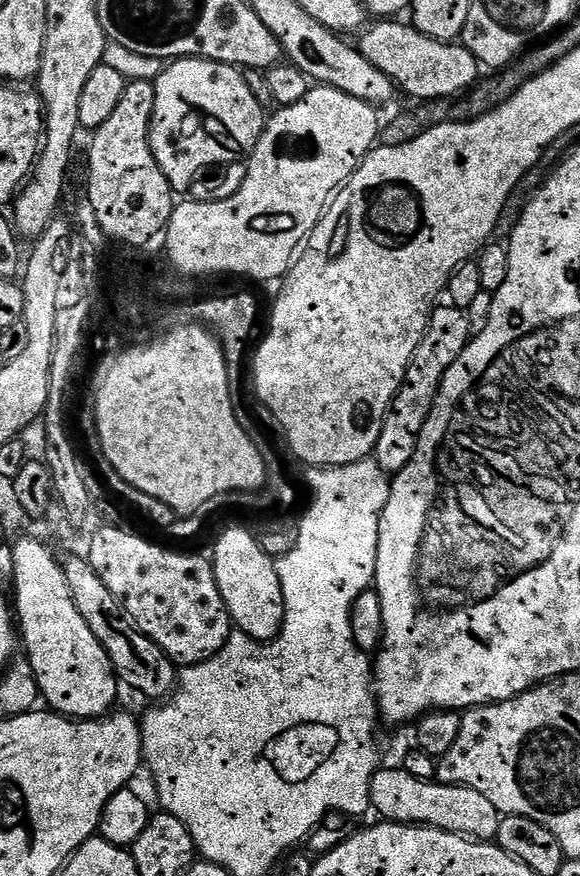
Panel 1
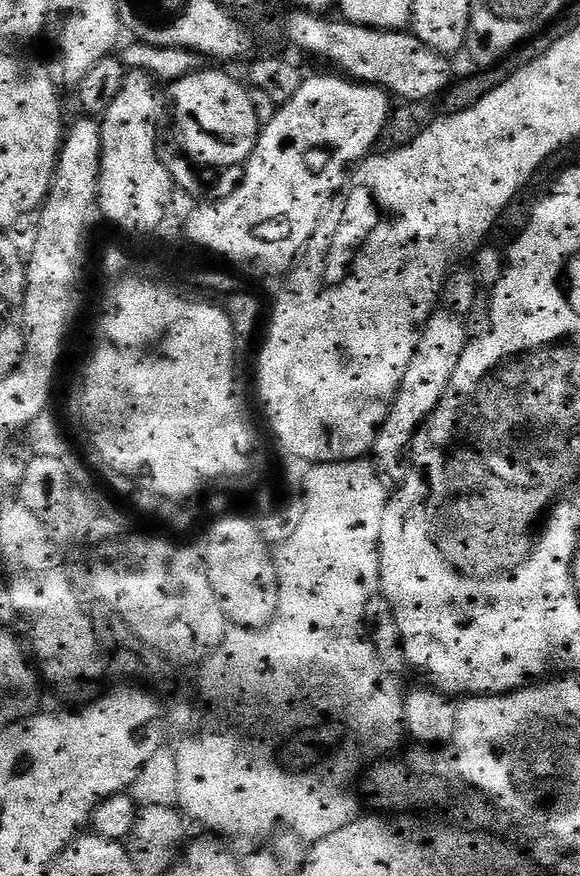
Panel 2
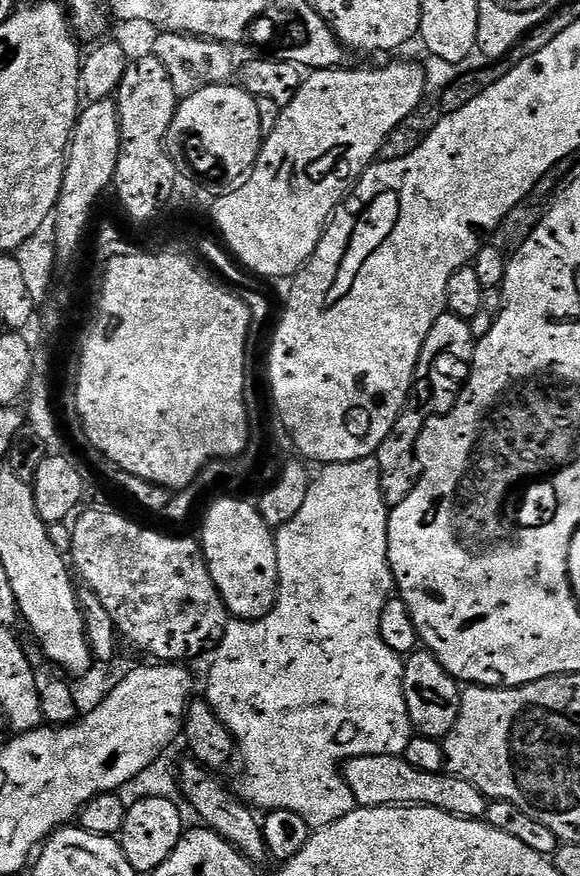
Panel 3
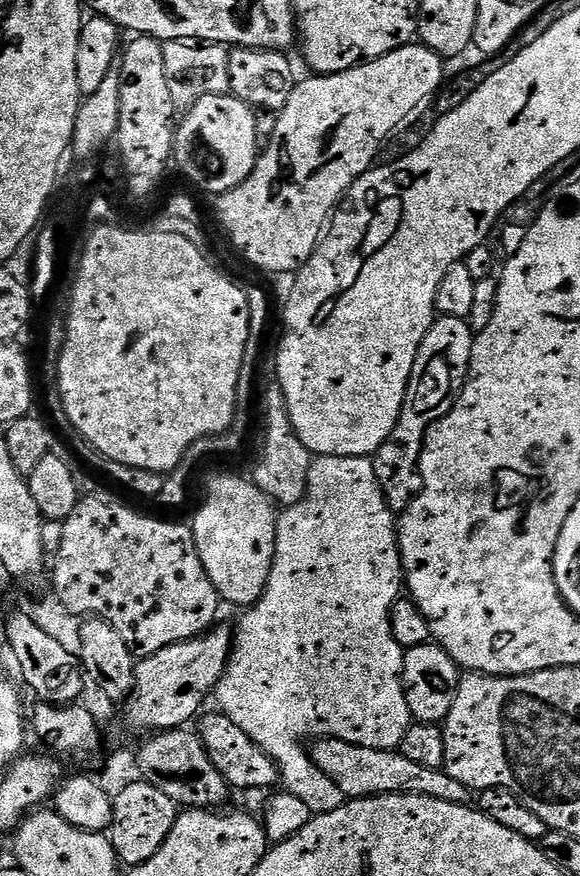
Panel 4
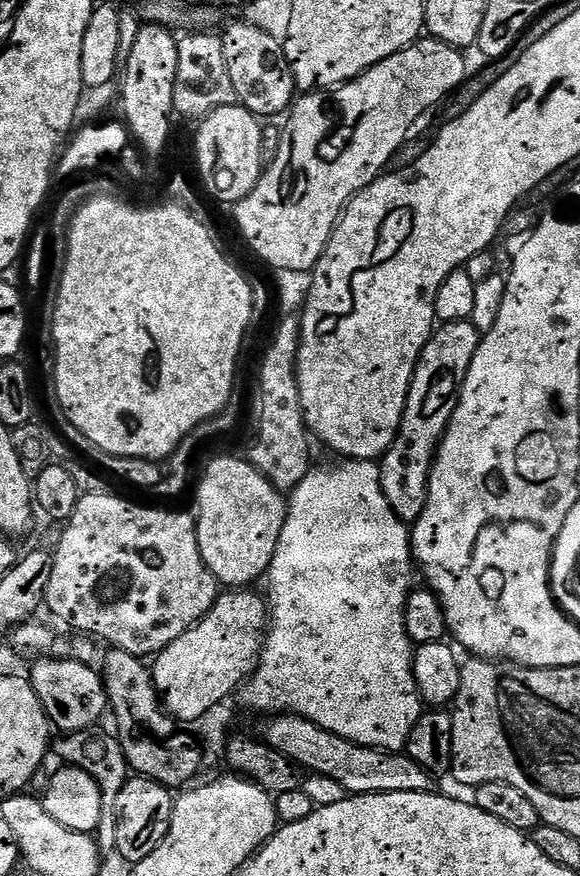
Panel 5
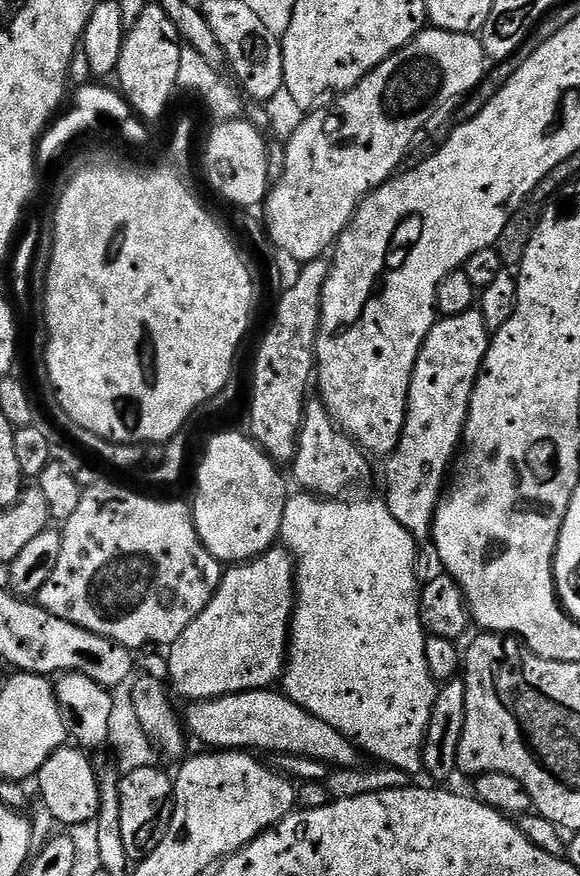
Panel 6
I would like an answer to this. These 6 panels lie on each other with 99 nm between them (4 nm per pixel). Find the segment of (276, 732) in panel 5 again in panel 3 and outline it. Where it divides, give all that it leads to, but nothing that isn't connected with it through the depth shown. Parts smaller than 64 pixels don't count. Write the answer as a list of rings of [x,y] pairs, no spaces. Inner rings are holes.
[[[355,756],[343,762],[342,775],[361,808],[423,806],[437,808],[451,816],[461,816],[464,820],[479,820],[490,803],[488,797],[480,793],[478,786],[450,776],[447,771],[414,770],[414,766],[410,766],[403,756]]]

